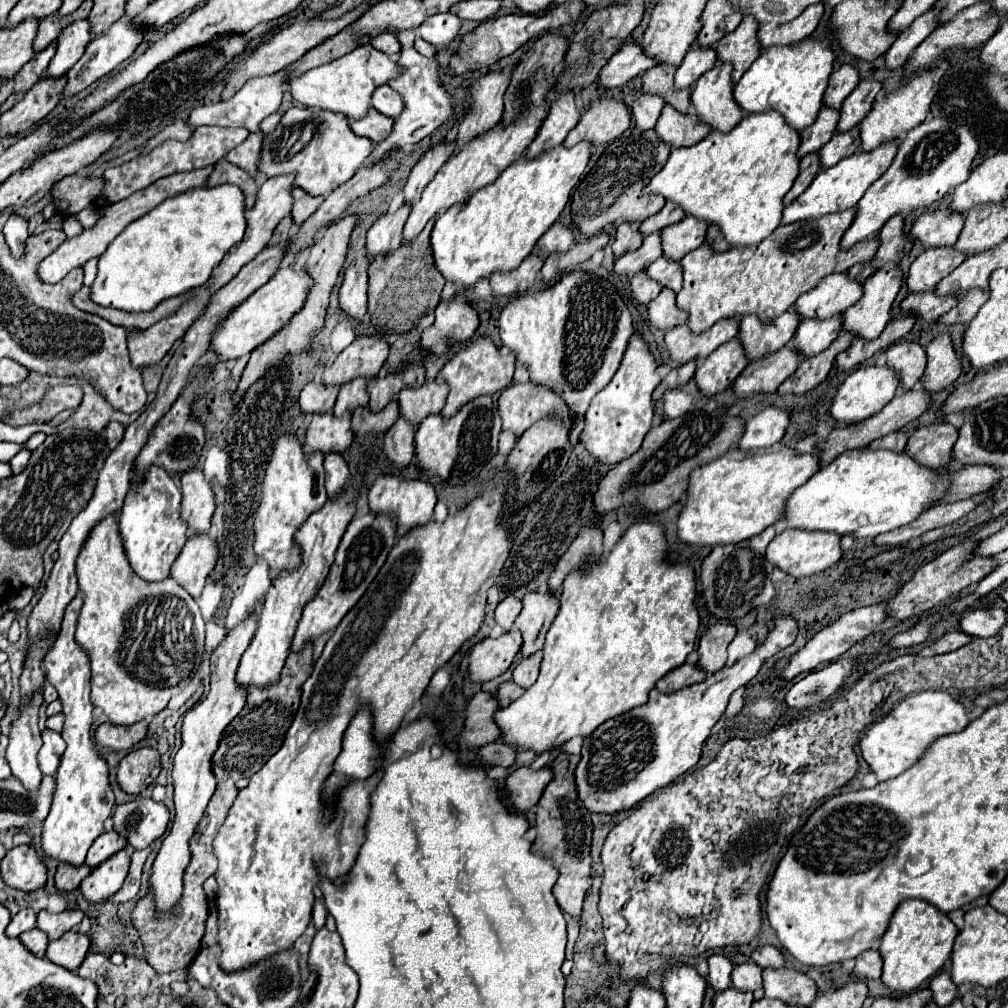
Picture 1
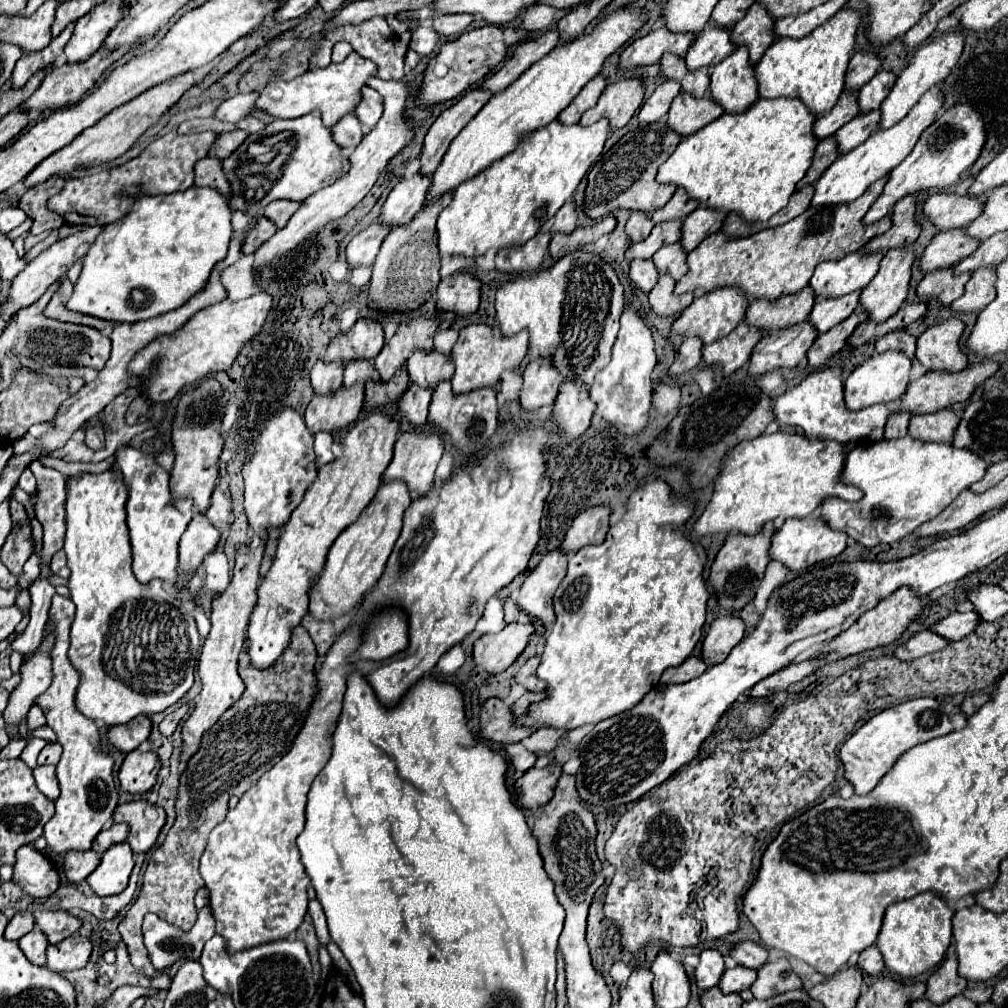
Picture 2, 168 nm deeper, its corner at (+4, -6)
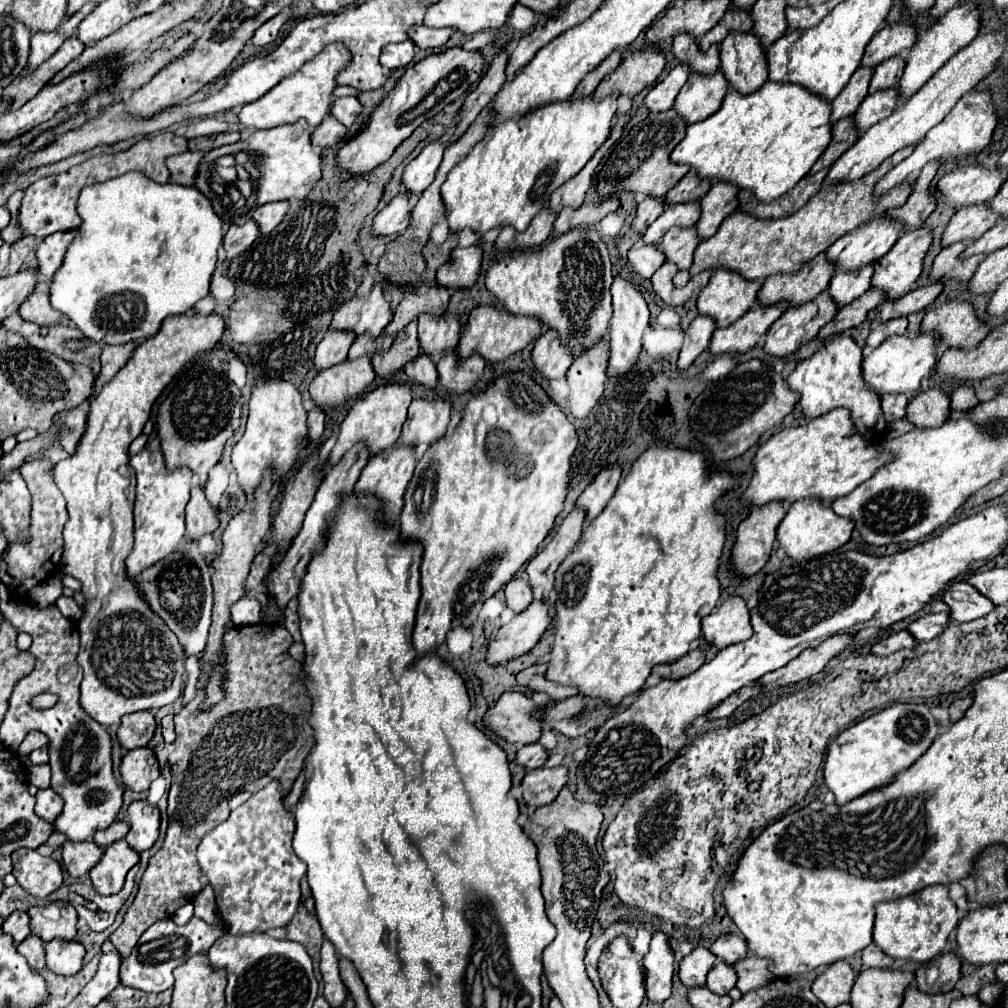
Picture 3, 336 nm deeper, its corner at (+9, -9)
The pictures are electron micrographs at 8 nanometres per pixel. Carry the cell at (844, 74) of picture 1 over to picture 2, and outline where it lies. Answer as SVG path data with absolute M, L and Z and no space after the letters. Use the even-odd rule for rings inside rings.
M859 51L853 55L845 79L845 89L863 87L881 67L881 59L873 51Z

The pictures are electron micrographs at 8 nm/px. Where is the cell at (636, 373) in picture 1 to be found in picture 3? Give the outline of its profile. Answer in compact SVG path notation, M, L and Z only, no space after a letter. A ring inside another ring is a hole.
M616 278L612 284L612 306L614 316L610 322L610 358L608 358L608 378L622 378L628 372L632 372L638 364L640 352L642 352L642 336L648 328L648 306L642 294L622 278Z

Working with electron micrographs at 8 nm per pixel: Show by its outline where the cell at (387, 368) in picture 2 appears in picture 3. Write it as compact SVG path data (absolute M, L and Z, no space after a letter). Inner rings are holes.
M418 284L414 290L410 290L404 296L404 300L400 302L400 308L396 310L392 322L384 328L384 334L396 338L420 314L432 314L432 316L444 314L448 300L450 300L448 288Z

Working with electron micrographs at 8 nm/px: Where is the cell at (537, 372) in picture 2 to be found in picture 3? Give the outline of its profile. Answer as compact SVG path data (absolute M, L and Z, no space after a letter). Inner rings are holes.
M544 332L534 344L532 364L534 372L542 374L542 378L550 382L566 374L566 370L572 364L572 358L568 356L568 352L564 352L560 340L556 340L556 332Z

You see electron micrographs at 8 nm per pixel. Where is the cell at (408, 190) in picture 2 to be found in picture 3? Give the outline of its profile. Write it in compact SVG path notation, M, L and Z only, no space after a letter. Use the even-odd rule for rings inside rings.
M432 142L428 144L402 172L402 188L414 196L422 194L436 176L436 170L440 166L444 154L444 144L442 142Z

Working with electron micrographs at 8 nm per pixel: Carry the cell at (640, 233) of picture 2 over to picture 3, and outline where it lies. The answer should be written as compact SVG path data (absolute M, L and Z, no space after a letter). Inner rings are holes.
M638 196L638 208L636 208L636 216L632 220L632 230L642 234L664 210L664 198L650 198L650 196Z

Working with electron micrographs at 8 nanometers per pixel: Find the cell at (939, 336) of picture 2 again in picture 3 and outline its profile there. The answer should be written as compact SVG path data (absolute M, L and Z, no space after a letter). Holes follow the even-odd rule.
M948 302L936 310L926 312L920 332L936 334L942 348L976 348L990 328L974 316L974 308L968 302Z

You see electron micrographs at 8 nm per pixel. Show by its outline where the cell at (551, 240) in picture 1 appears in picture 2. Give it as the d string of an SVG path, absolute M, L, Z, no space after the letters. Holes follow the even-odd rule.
M569 199L569 203L565 203L547 223L545 223L545 231L549 233L571 233L577 225L577 209L573 199Z

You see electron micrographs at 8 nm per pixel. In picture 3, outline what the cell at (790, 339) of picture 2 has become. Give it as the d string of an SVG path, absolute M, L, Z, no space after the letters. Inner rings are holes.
M822 292L820 296L816 296L814 300L810 300L808 304L802 306L792 306L788 308L766 332L766 342L764 342L764 352L768 356L790 356L794 354L804 342L810 342L818 330L822 326L826 326L832 318L836 316L836 306L832 304L832 300L828 298L826 292Z

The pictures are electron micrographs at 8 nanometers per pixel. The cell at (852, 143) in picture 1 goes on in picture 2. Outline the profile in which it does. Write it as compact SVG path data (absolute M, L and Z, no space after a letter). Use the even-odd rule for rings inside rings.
M881 109L861 113L853 121L849 121L845 127L841 127L835 135L839 151L847 153L855 149L857 145L861 145L877 129L877 121L881 121Z

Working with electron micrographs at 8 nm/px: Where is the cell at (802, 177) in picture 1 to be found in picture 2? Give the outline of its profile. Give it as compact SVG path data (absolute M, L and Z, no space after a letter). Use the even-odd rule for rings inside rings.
M835 135L825 137L825 139L819 141L819 145L817 145L817 149L815 149L813 163L811 163L809 171L805 173L805 177L797 183L797 189L815 183L815 181L825 173L825 169L839 157L839 149L837 149L837 143L833 141L833 137L835 137Z

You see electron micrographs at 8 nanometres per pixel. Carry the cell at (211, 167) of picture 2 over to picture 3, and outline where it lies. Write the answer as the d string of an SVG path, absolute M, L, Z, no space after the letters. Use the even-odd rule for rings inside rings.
M184 152L180 156L168 158L168 170L170 170L170 182L182 184L182 186L194 186L198 178L198 166L202 160L202 152Z

